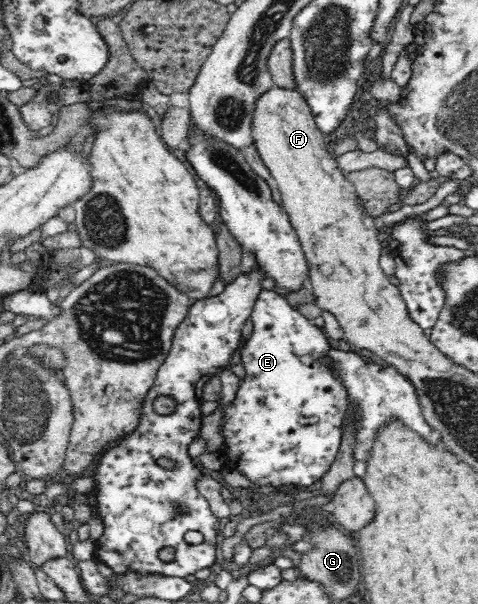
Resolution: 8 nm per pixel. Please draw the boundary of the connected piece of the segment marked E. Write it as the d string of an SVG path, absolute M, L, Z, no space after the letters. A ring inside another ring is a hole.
M264 289L259 294L252 313L250 314L249 321L253 323L253 336L251 336L249 340L246 340L245 344L239 348L241 362L245 368L245 378L240 382L239 392L237 392L235 401L226 406L223 419L224 423L222 424L225 450L229 456L228 460L235 462L237 470L239 470L241 474L245 474L249 480L253 480L255 484L259 484L259 486L273 484L273 486L277 486L280 491L282 484L289 484L293 487L318 485L320 478L329 470L329 466L331 466L331 463L335 460L335 456L338 455L339 447L343 439L341 426L348 404L345 388L339 383L339 379L335 377L331 365L329 365L327 359L325 359L325 352L331 347L330 339L322 328L312 324L305 315L293 309L283 296L277 294L277 292L274 292L272 289Z

